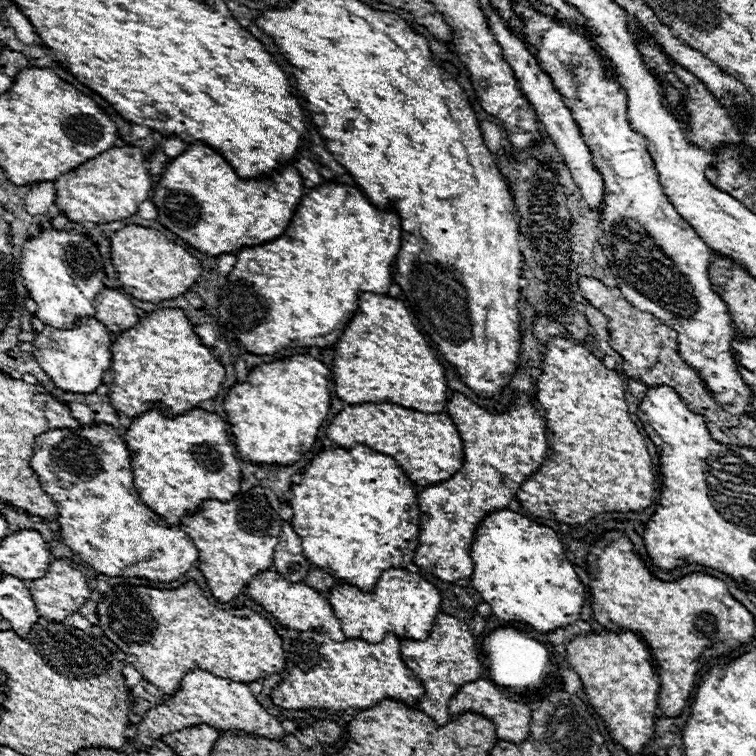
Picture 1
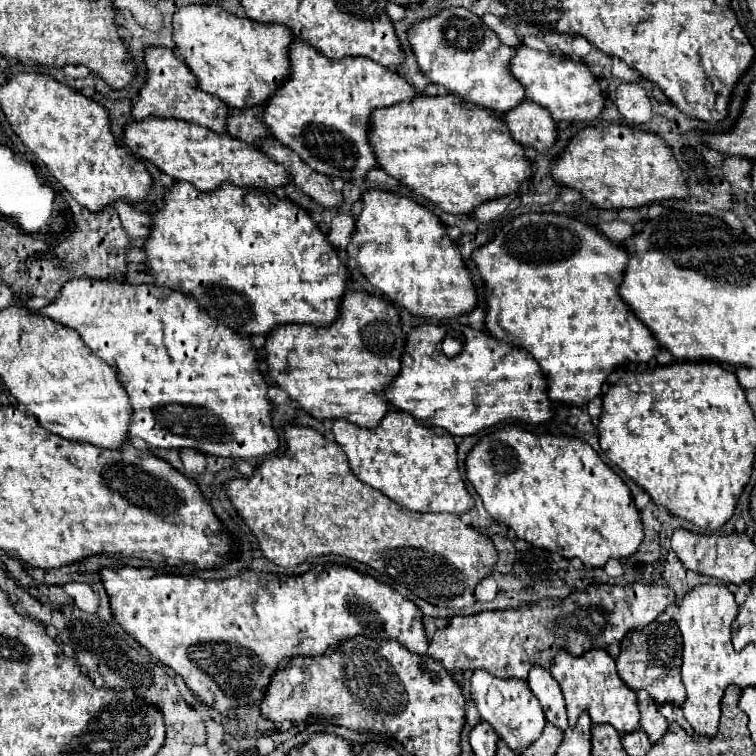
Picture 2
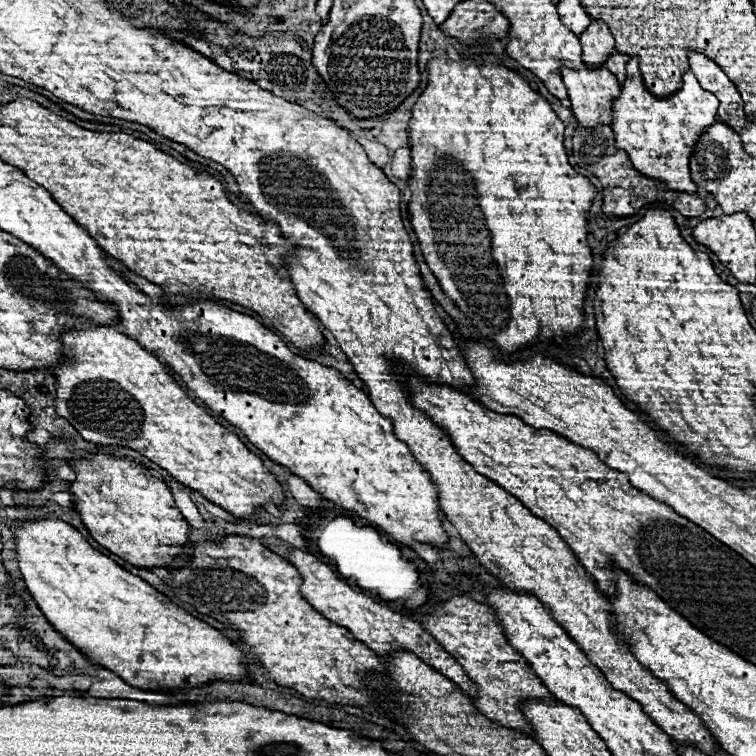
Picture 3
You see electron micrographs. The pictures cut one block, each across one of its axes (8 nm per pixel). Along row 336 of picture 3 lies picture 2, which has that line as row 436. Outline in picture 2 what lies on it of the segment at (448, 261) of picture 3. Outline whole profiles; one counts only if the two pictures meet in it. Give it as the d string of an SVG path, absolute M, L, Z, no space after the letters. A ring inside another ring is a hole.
M508 424L484 436L472 448L466 458L466 476L482 498L486 512L496 522L506 524L518 538L532 546L558 552L564 558L580 558L588 566L604 568L610 558L630 558L644 538L640 512L632 502L630 488L602 462L592 446L580 438L532 434Z

